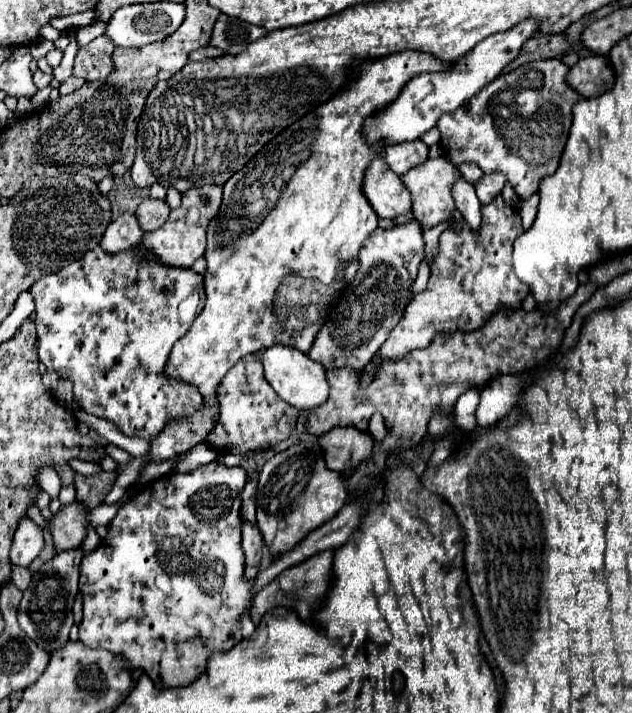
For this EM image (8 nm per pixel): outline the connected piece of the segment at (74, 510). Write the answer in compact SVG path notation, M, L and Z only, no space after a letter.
M72 503L68 507L62 507L50 521L52 527L52 539L58 551L64 549L76 549L80 547L84 535L86 535L86 513L80 503Z

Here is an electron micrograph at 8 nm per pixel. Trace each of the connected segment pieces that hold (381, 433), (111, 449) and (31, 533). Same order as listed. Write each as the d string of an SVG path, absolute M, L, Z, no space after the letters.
M374 413L370 419L368 430L376 440L382 440L387 434L384 419L380 413Z
M106 443L106 453L114 461L118 461L118 463L128 463L130 461L130 453L124 451L124 449L120 449L120 447L116 447L116 445L112 445L112 443Z
M32 519L20 521L20 525L18 525L16 533L14 533L12 551L10 551L12 565L30 567L30 563L40 555L42 547L44 547L42 529Z

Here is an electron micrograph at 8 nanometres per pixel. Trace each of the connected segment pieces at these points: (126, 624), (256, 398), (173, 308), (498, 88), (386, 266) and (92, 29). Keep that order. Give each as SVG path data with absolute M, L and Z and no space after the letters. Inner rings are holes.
M216 461L198 467L190 473L170 473L164 475L150 485L140 487L116 513L116 517L108 525L108 535L102 539L100 547L92 553L84 555L80 563L80 593L84 603L84 619L80 623L80 641L90 649L108 649L114 655L122 655L124 661L130 667L142 667L152 679L158 679L158 687L180 687L192 683L200 673L204 673L210 657L218 651L230 651L238 641L242 641L240 629L238 629L238 617L244 609L252 605L250 599L250 583L242 579L244 573L244 553L240 549L240 537L242 537L242 519L240 519L240 493L248 481L248 475L242 467L226 467ZM180 553L186 553L186 557L192 563L202 565L180 565Z
M256 355L240 359L230 369L230 373L218 385L216 399L218 419L204 443L218 453L248 453L262 447L274 447L294 431L300 415L298 409L292 409L292 405L280 401L280 397L272 393L272 387L264 377L262 361L258 361Z
M96 247L92 251L88 251L84 257L72 261L68 267L60 269L58 273L50 273L50 275L44 275L40 277L30 289L30 295L34 297L34 303L36 303L36 331L38 331L38 337L40 337L40 351L38 351L38 359L46 365L48 371L56 371L62 379L68 379L72 381L74 385L74 399L80 403L80 407L90 413L90 415L96 415L96 417L102 417L106 421L112 421L120 433L124 433L126 437L140 437L140 439L146 439L146 441L152 441L158 437L158 433L166 427L166 423L170 421L176 421L180 419L182 415L190 415L190 413L196 413L200 409L204 409L204 397L198 393L198 387L196 385L190 385L190 383L182 383L182 381L176 381L172 377L168 377L162 369L168 361L168 355L170 355L170 349L172 345L186 335L186 331L190 329L192 321L200 315L200 311L204 309L204 303L206 303L206 293L204 293L204 283L202 283L202 275L198 275L196 271L188 269L188 267L168 267L164 263L160 263L152 253L142 253L140 247L132 247L132 249L126 249L126 251L120 251L120 253L106 253L102 247Z
M542 59L520 65L510 73L500 75L496 81L486 85L464 109L446 113L440 117L436 127L440 129L440 145L452 163L476 163L484 173L504 173L520 199L528 199L538 191L540 179L552 175L558 165L562 151L568 141L572 125L572 107L580 101L580 93L566 83L568 65L560 59Z
M416 219L390 231L378 229L368 239L368 245L360 249L360 273L356 273L354 281L348 283L344 293L330 309L326 323L316 335L308 355L314 361L320 361L326 369L364 369L364 365L374 357L376 349L380 349L380 345L386 341L388 333L396 327L396 321L400 321L422 259L424 227Z
M96 21L94 25L90 23L90 25L86 25L86 27L80 27L78 29L78 33L76 33L76 37L78 37L78 47L80 45L88 45L90 41L94 41L96 37L100 37L100 35L104 35L104 31L106 31L106 21Z

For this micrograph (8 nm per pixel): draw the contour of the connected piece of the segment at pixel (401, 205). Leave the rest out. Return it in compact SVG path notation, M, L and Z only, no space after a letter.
M380 157L372 161L368 173L364 177L364 195L376 209L378 217L396 219L404 215L412 207L412 195L402 185L402 179L388 167L388 163Z

